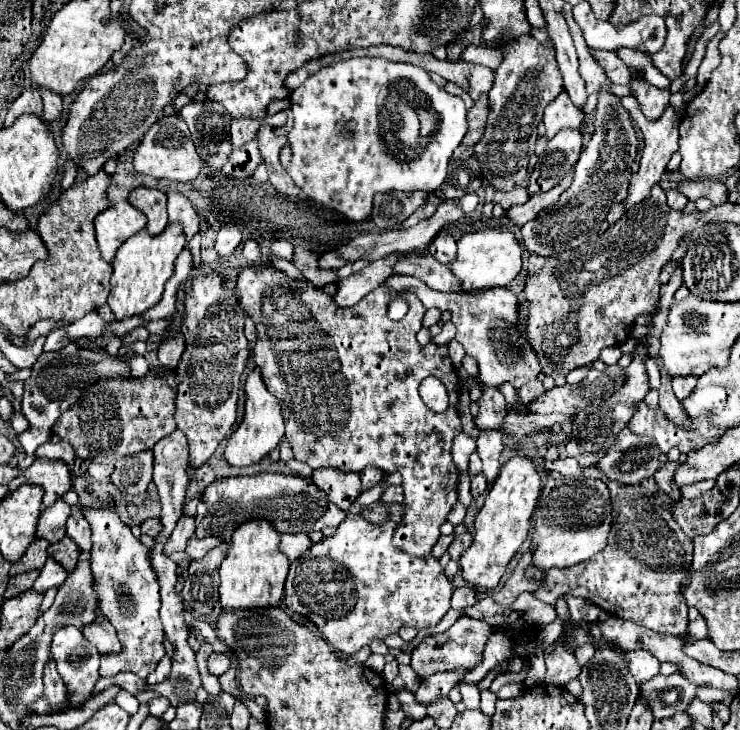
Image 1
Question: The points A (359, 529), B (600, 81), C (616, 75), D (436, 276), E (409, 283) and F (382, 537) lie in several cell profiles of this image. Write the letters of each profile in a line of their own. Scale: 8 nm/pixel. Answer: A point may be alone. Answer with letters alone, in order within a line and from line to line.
A F
B
C
D
E

